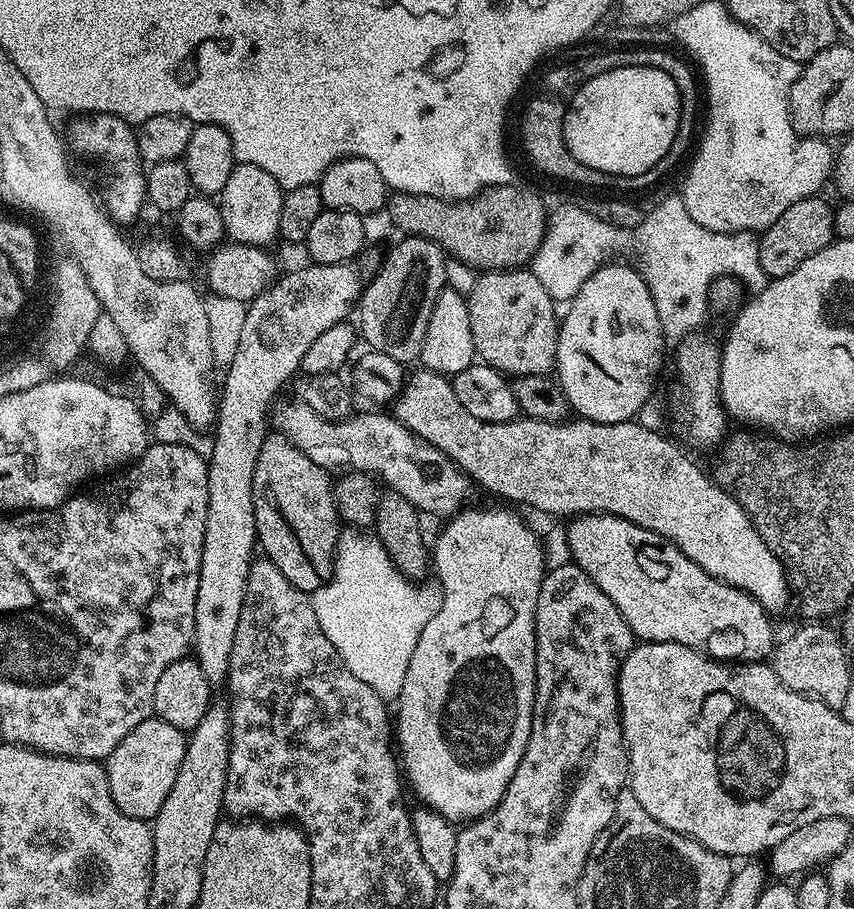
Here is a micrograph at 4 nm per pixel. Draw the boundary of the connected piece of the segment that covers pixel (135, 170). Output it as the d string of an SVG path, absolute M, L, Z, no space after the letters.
M93 112L91 114L80 114L66 132L66 144L73 153L77 152L80 156L89 156L92 160L104 160L104 164L112 173L108 176L108 181L104 184L104 200L102 196L102 207L108 213L109 220L117 225L125 226L130 224L140 216L140 207L145 207L146 197L144 195L144 178L146 175L145 165L142 163L136 145L136 133L133 125L126 123L122 118L115 114L105 112Z

